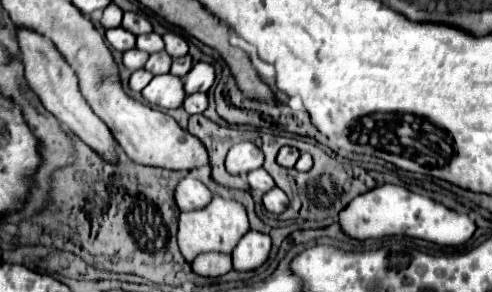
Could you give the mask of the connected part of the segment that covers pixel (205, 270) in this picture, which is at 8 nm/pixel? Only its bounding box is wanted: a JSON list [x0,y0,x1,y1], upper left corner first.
[192,252,232,276]

